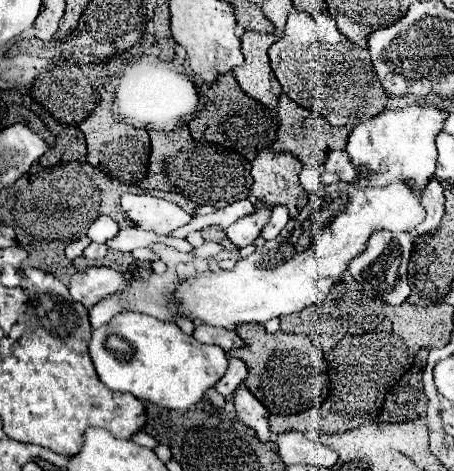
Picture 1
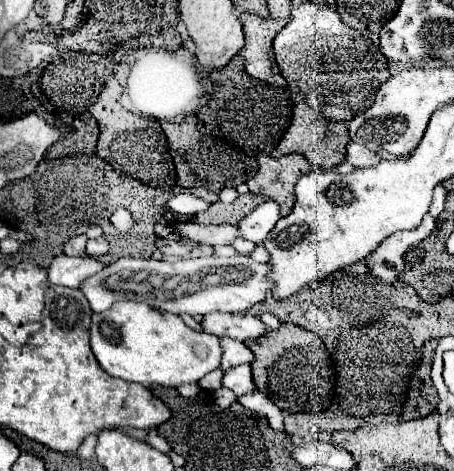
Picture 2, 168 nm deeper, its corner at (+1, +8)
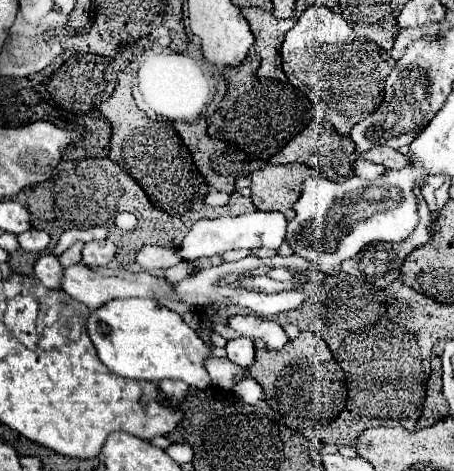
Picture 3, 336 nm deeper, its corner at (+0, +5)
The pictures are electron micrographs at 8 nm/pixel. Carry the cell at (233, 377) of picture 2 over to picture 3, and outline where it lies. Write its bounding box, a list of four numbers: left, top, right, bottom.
[205,357,245,391]

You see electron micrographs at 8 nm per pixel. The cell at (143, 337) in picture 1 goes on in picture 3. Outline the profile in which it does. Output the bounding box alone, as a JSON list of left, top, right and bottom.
[87,299,226,387]

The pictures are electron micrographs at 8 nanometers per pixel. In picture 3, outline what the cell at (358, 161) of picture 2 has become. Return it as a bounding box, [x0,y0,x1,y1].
[363,147,409,169]

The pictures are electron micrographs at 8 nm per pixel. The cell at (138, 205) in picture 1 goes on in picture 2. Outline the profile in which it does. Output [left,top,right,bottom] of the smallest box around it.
[166,194,210,216]

